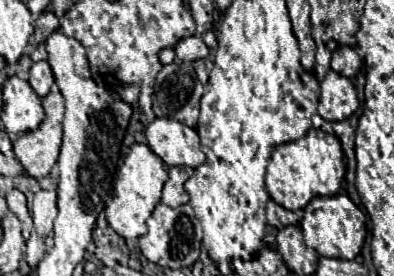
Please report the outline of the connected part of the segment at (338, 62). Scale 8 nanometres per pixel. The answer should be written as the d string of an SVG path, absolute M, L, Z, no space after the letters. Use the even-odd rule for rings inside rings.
M344 45L332 55L330 67L332 67L332 71L342 73L344 77L352 77L358 71L358 65L360 65L360 57L358 57L356 49L350 45Z

